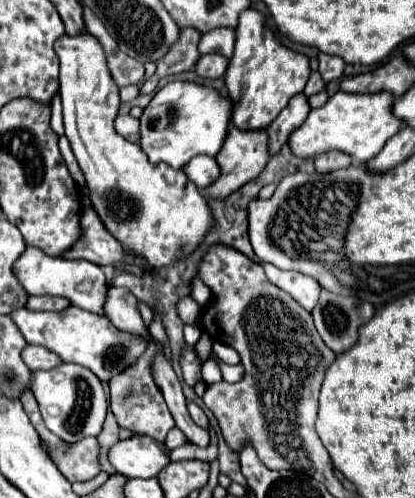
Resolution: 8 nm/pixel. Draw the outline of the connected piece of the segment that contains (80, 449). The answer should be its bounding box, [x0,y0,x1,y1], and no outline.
[21,394,101,482]

